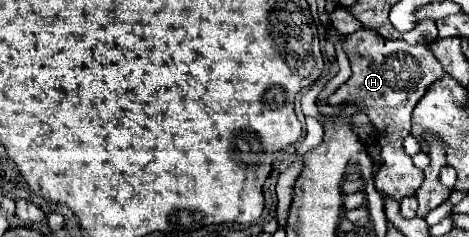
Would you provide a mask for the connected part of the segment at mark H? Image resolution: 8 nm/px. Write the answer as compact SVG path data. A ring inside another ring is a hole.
M368 28L344 36L342 48L350 58L352 76L328 98L328 104L356 104L364 114L368 114L378 134L382 156L382 166L374 178L378 192L388 194L396 200L412 196L420 188L424 174L404 152L402 140L410 134L410 120L416 102L424 96L428 84L438 80L444 70L440 68L440 62L432 56L428 46L412 46L402 40L384 40L378 32Z

